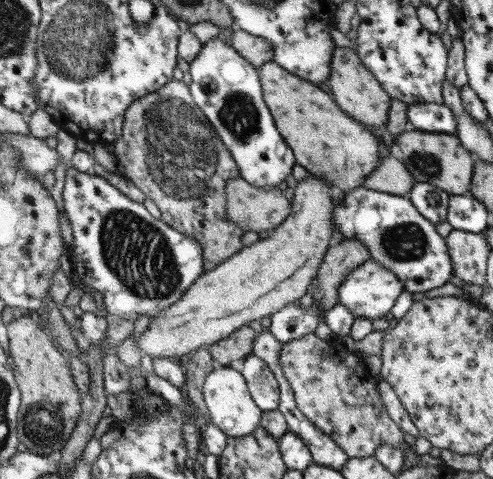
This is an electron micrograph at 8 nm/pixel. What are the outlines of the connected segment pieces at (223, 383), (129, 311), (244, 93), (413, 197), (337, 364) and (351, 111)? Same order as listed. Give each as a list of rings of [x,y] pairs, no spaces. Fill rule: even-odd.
[[[220,366],[207,377],[204,384],[205,402],[209,407],[209,421],[215,423],[229,437],[247,436],[262,426],[264,410],[251,396],[250,386],[242,372]]]
[[[71,166],[65,182],[59,185],[58,196],[62,197],[72,227],[75,248],[69,253],[73,261],[73,273],[101,294],[108,313],[132,321],[147,314],[151,321],[159,315],[159,311],[165,311],[181,301],[189,287],[205,273],[203,246],[197,240],[171,228],[162,219],[153,218],[141,202],[127,198],[105,178],[81,172]]]
[[[225,33],[203,44],[199,56],[189,64],[190,89],[195,104],[203,109],[241,169],[241,177],[257,187],[275,187],[297,164],[294,149],[279,131],[274,113],[263,92],[262,73],[228,39]]]
[[[414,183],[407,194],[410,204],[425,220],[436,224],[446,220],[448,194],[429,183]]]
[[[313,333],[303,339],[284,344],[279,361],[281,361],[283,371],[286,372],[287,380],[290,380],[291,387],[294,388],[298,407],[311,420],[311,424],[314,424],[315,428],[326,433],[336,445],[339,445],[339,448],[343,449],[343,452],[347,453],[349,459],[373,457],[375,447],[379,447],[383,443],[400,448],[403,443],[403,432],[387,414],[375,388],[376,378],[369,376],[363,362],[357,360],[351,352],[347,352],[343,346],[341,342],[329,344],[327,341],[319,340]]]
[[[336,47],[331,59],[331,72],[329,83],[325,90],[337,102],[340,109],[353,117],[359,124],[367,126],[383,126],[387,122],[387,108],[389,108],[389,95],[375,80],[374,73],[362,63],[357,49]]]

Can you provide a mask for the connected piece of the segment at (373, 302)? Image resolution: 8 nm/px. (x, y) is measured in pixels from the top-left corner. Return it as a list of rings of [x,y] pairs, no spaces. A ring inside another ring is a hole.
[[[369,258],[365,261],[349,272],[345,281],[339,285],[337,294],[338,303],[352,312],[355,317],[365,317],[371,320],[381,318],[386,312],[389,312],[395,298],[403,292],[403,284],[393,272],[383,268],[373,259]]]

